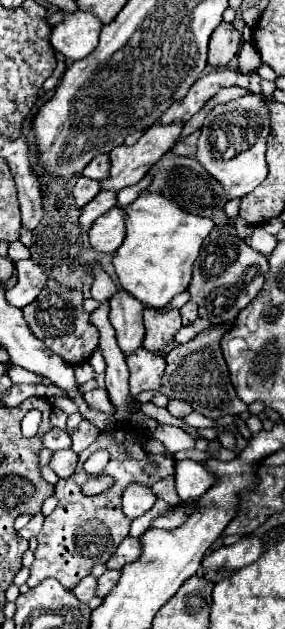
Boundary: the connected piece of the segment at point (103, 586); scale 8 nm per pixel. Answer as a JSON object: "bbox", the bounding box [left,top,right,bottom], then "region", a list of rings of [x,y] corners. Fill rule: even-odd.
{"bbox":[96,571,120,597],"region":[[[104,571],[104,573],[98,577],[96,597],[104,597],[104,595],[108,595],[108,591],[116,585],[118,577],[120,577],[120,571]]]}

